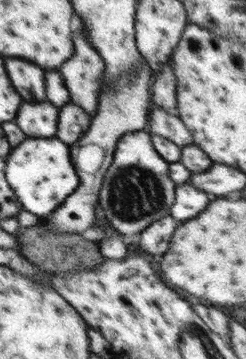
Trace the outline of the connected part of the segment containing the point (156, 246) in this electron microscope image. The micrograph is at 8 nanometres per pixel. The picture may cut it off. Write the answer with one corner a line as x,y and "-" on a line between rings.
165,216
163,220
152,222
140,232
139,248
145,252
147,257
163,254
169,248
169,240
177,226
179,222
175,222
171,216

